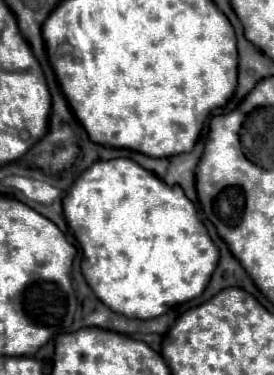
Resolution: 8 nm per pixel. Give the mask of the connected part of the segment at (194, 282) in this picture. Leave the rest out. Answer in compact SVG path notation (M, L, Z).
M130 158L94 162L76 178L62 200L62 208L84 252L82 274L88 286L110 310L128 318L156 318L174 304L200 296L218 264L218 248L198 220L194 204L180 188L168 188L156 174Z

